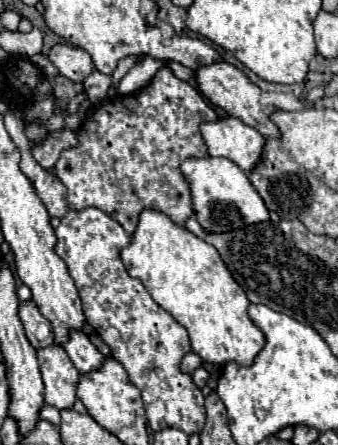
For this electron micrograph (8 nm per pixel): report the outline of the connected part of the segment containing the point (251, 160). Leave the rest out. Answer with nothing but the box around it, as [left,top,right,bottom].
[200,116,266,172]

